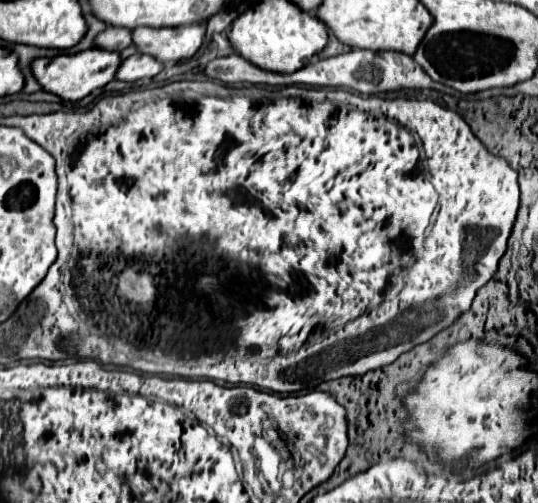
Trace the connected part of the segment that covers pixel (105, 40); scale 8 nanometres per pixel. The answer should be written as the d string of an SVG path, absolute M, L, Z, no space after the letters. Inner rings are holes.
M111 26L105 32L101 32L97 36L97 48L105 48L105 50L117 50L121 52L123 48L133 44L133 30L131 28L117 28Z

